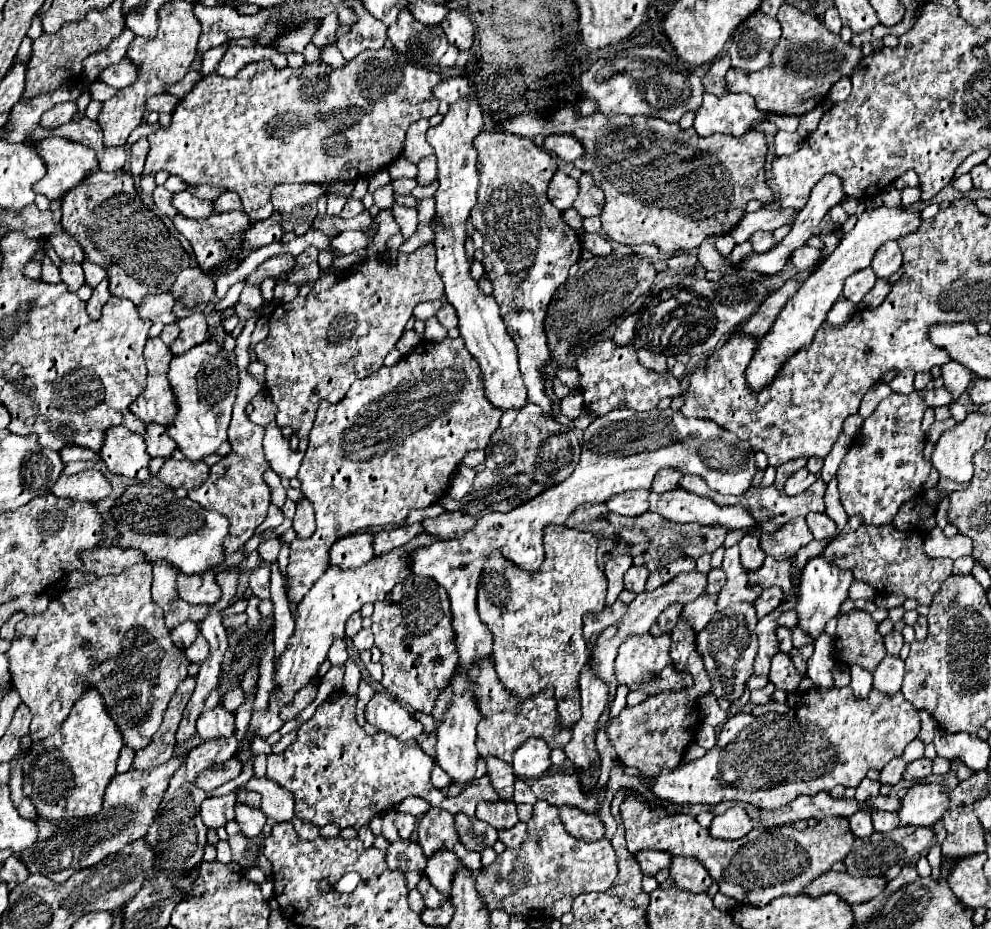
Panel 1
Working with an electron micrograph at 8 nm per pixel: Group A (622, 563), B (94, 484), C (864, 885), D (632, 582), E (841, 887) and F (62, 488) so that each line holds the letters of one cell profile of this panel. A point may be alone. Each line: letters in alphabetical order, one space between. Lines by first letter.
A
B F
C E
D

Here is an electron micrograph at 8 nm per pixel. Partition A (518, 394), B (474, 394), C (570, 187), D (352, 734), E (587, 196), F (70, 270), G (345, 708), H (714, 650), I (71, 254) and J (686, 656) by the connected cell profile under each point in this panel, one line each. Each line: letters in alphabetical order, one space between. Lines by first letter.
A
B
C
D G
E
F
H
I
J

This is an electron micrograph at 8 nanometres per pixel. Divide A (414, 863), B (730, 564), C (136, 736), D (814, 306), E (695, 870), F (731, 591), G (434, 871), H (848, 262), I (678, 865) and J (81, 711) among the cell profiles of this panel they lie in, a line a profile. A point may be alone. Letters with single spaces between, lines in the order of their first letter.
A
B F
C
D H
E I
G
J

